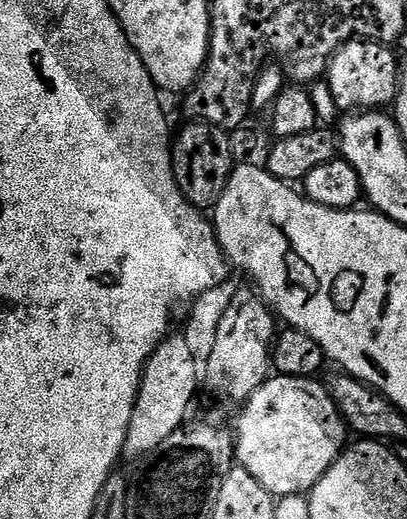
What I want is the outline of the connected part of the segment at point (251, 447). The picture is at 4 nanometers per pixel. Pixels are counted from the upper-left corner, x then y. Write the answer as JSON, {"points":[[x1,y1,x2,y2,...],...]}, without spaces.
{"points":[[274,375,272,378,266,380,265,383,260,384,240,409,240,412,242,412,241,417,237,420,237,444,235,440,236,463,240,467,247,469,251,474,251,478,255,478,255,482,259,482,259,486,266,488,274,498,299,496,312,492,314,486,319,482,319,478,323,478,323,474,337,461,337,457,341,455,343,449,346,447,347,439,345,440,345,432,347,433,347,425,342,420,341,412,335,406,335,402,329,397,328,387,324,383,316,384,317,382,316,379,304,376]]}

